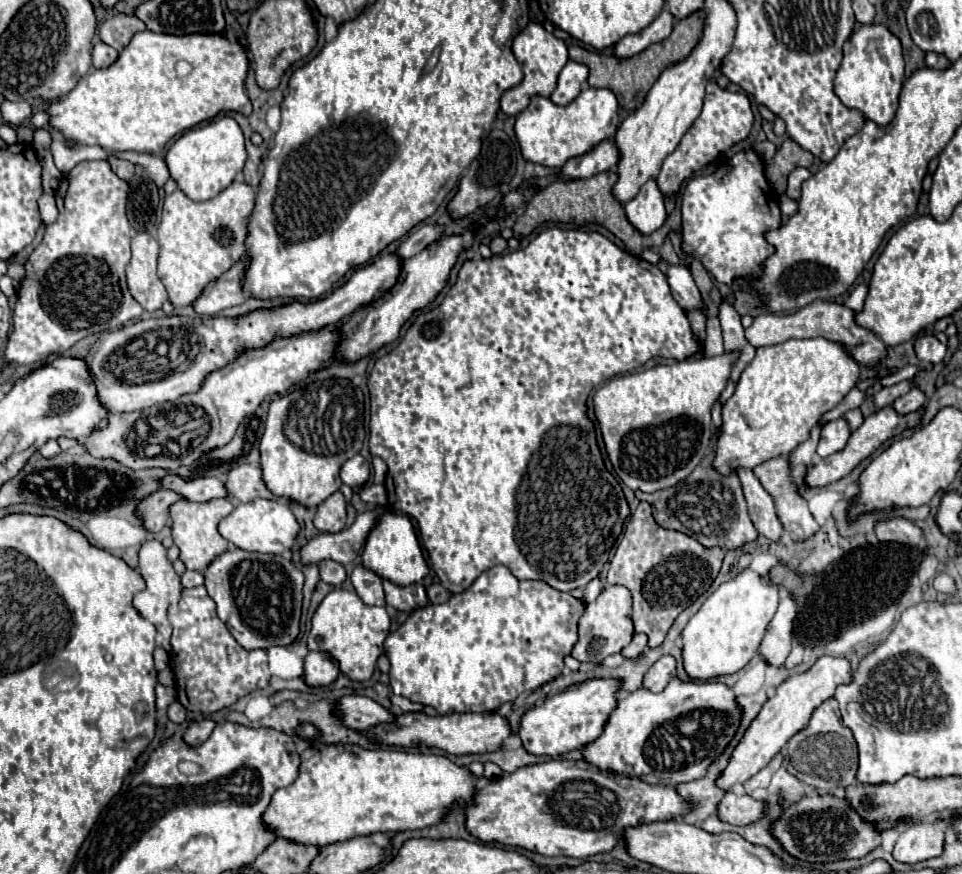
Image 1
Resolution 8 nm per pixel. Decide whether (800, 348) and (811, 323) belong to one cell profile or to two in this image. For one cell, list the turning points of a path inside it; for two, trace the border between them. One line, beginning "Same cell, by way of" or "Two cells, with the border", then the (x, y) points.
Two cells, with the border (756, 348), (778, 345), (792, 338), (825, 337), (829, 341), (836, 341), (844, 345), (851, 354), (851, 357), (862, 366)

